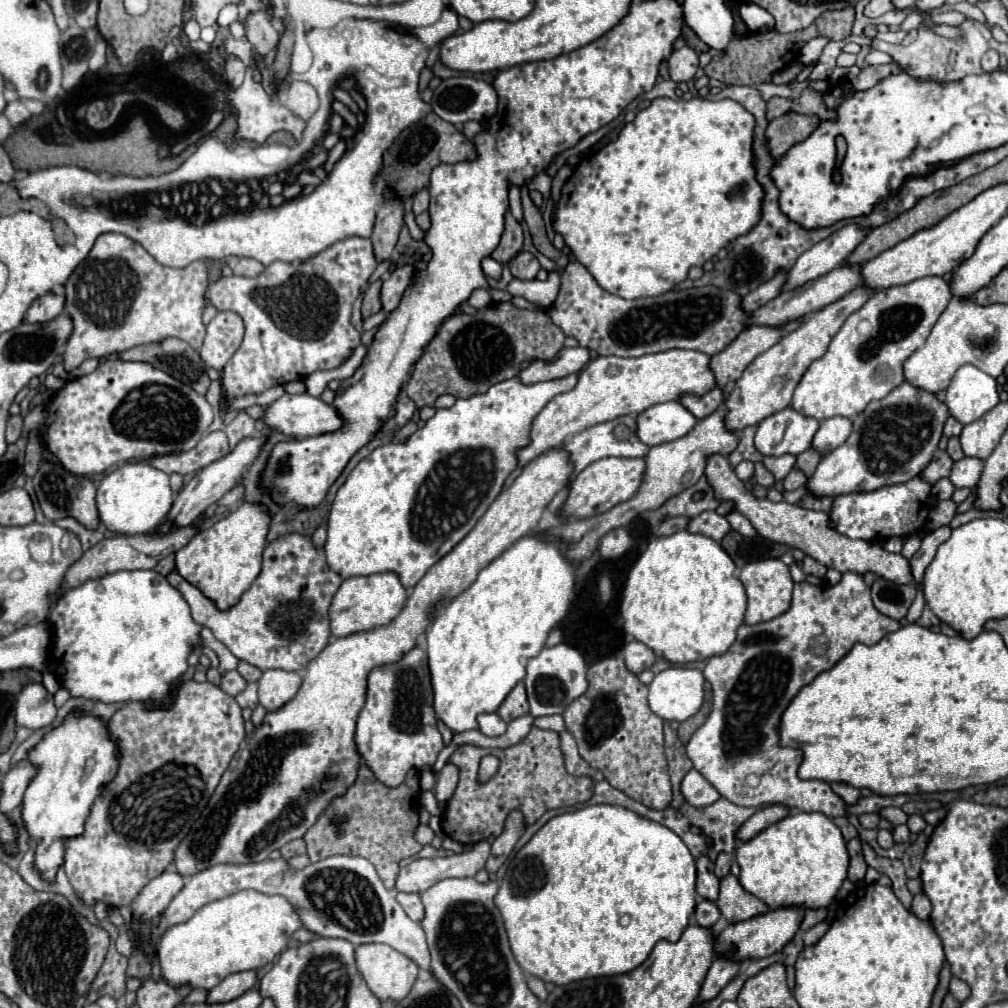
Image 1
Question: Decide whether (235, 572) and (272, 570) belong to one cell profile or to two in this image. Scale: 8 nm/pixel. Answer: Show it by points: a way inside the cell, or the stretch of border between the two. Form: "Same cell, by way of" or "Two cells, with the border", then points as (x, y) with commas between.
Two cells, with the border (225, 611), (237, 605), (241, 600), (242, 594), (249, 589), (259, 576), (266, 544)

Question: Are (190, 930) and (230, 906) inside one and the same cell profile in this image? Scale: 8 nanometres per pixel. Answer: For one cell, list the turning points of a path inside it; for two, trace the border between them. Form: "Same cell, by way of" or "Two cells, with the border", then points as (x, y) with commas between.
Same cell, by way of (210, 918)

